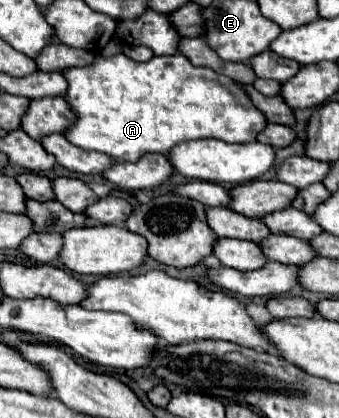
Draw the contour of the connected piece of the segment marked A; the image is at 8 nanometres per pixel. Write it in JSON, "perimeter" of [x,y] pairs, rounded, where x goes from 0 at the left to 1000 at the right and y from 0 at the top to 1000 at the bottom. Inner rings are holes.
{"perimeter":[[[298,127],[280,132],[280,146],[274,156],[251,156],[251,160],[204,160],[204,165],[186,165],[180,170],[192,184],[198,184],[198,222],[192,222],[192,242],[198,251],[209,256],[209,266],[221,270],[221,294],[186,318],[192,333],[204,333],[215,347],[239,352],[239,356],[263,356],[263,361],[292,361],[292,366],[310,366],[322,376],[333,376],[339,385],[404,385],[422,366],[499,366],[504,352],[516,352],[522,342],[534,337],[569,337],[569,333],[611,333],[611,328],[628,328],[628,333],[652,333],[664,342],[740,342],[752,337],[752,323],[764,313],[776,313],[776,304],[788,299],[788,285],[770,266],[758,266],[746,256],[746,246],[735,242],[729,222],[717,218],[717,208],[693,194],[681,194],[676,184],[664,179],[646,179],[634,175],[628,165],[611,165],[611,160],[575,160],[563,156],[558,146],[546,146],[546,136],[534,127],[522,132],[475,132],[475,136],[451,136],[445,146],[434,151],[404,151],[369,132],[333,132],[333,136],[304,136]]]}

